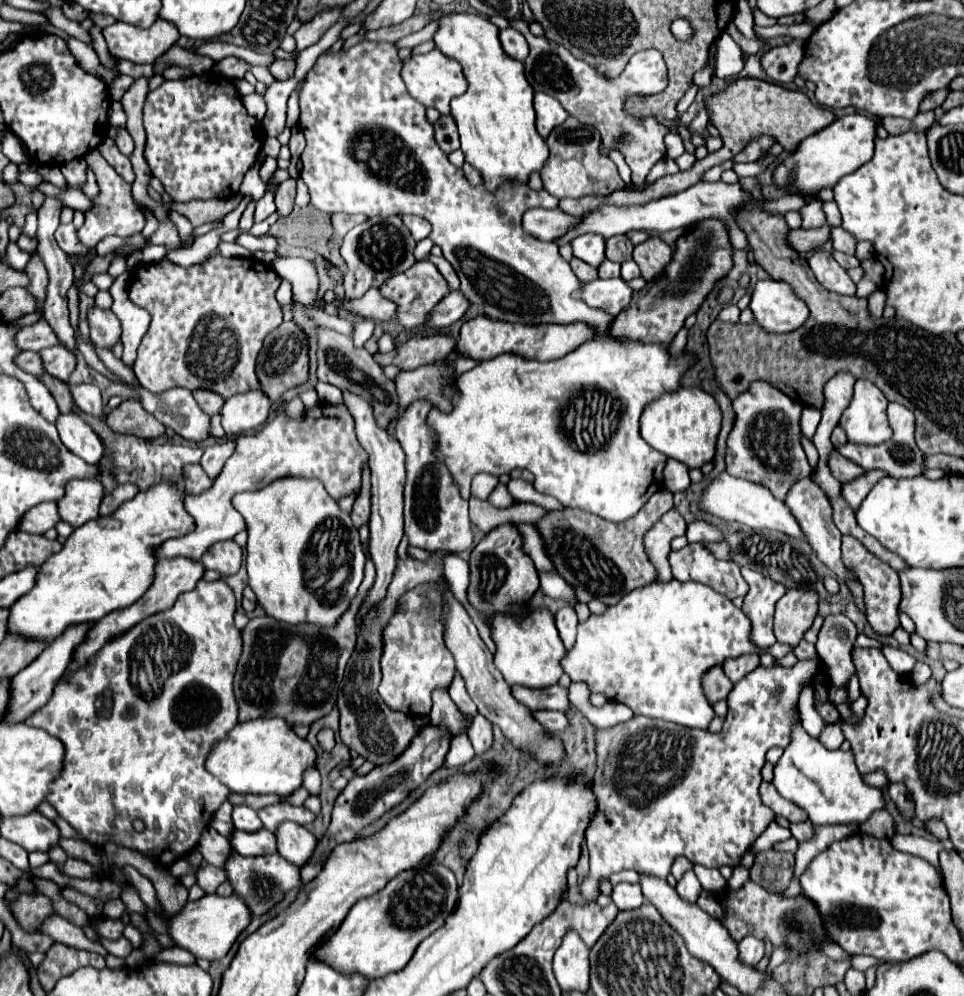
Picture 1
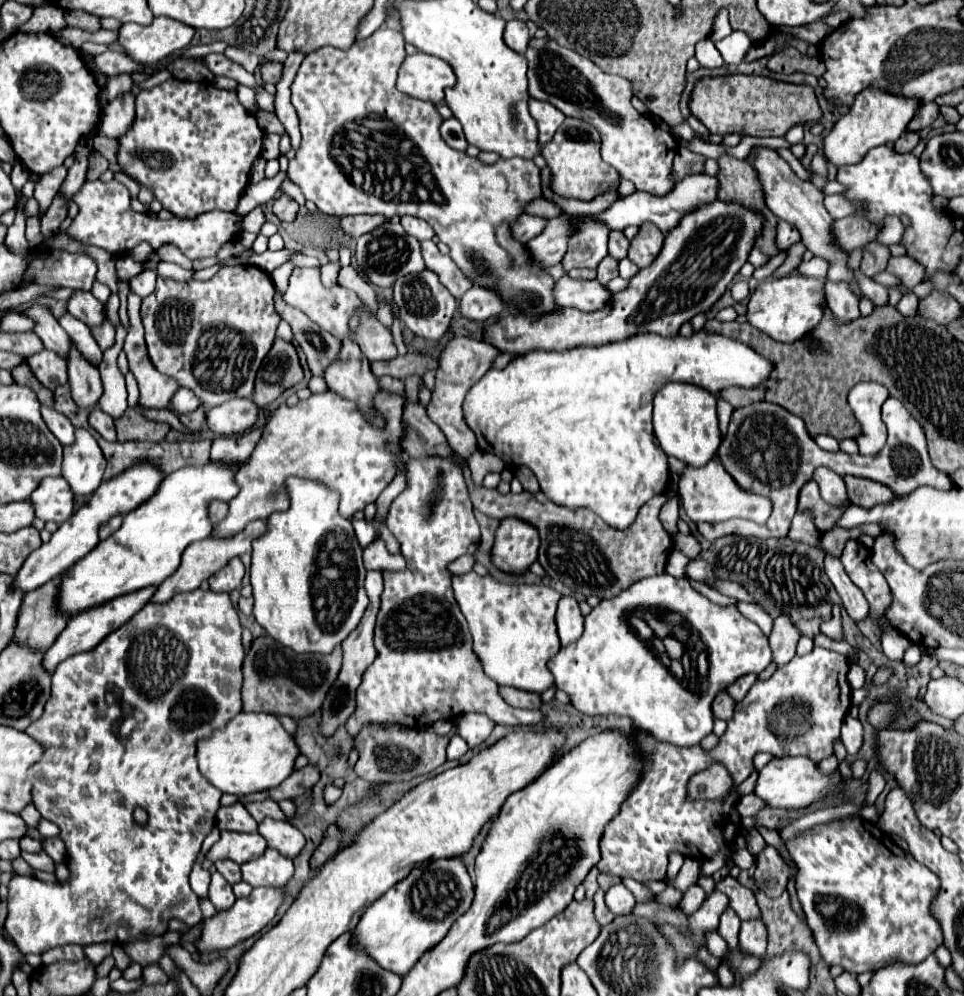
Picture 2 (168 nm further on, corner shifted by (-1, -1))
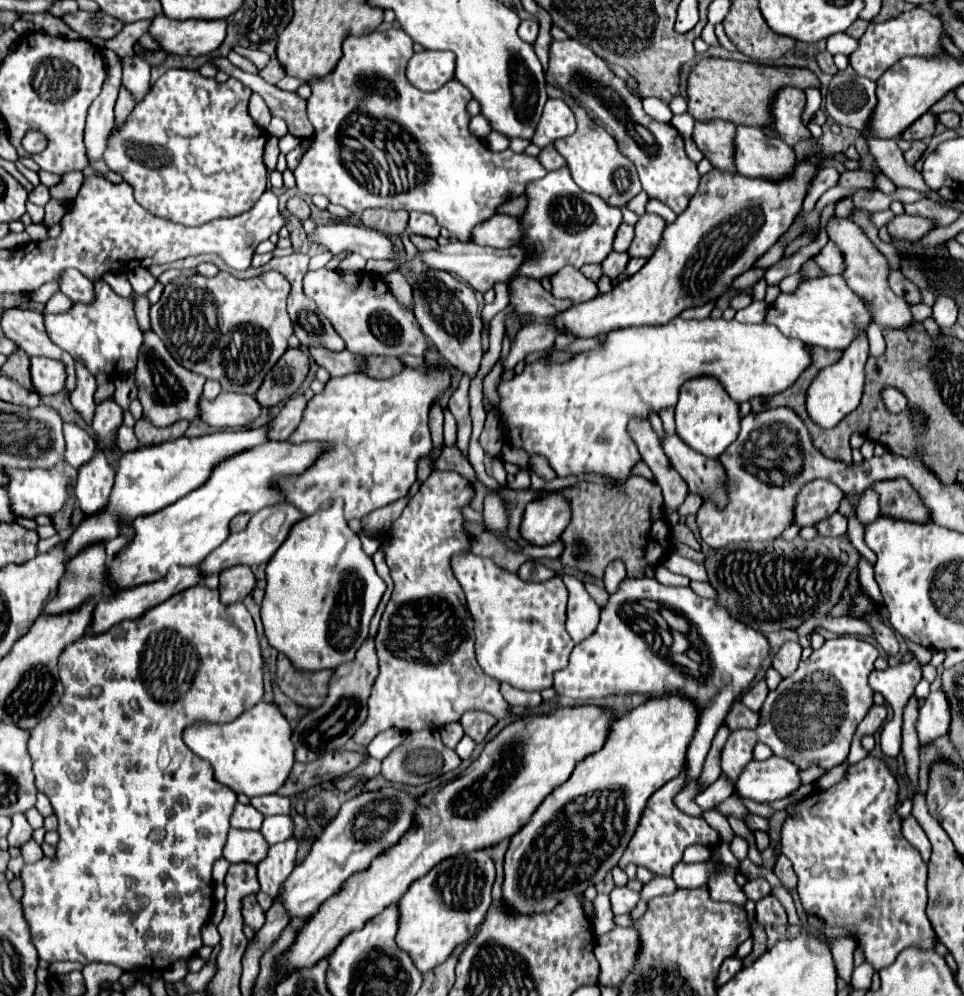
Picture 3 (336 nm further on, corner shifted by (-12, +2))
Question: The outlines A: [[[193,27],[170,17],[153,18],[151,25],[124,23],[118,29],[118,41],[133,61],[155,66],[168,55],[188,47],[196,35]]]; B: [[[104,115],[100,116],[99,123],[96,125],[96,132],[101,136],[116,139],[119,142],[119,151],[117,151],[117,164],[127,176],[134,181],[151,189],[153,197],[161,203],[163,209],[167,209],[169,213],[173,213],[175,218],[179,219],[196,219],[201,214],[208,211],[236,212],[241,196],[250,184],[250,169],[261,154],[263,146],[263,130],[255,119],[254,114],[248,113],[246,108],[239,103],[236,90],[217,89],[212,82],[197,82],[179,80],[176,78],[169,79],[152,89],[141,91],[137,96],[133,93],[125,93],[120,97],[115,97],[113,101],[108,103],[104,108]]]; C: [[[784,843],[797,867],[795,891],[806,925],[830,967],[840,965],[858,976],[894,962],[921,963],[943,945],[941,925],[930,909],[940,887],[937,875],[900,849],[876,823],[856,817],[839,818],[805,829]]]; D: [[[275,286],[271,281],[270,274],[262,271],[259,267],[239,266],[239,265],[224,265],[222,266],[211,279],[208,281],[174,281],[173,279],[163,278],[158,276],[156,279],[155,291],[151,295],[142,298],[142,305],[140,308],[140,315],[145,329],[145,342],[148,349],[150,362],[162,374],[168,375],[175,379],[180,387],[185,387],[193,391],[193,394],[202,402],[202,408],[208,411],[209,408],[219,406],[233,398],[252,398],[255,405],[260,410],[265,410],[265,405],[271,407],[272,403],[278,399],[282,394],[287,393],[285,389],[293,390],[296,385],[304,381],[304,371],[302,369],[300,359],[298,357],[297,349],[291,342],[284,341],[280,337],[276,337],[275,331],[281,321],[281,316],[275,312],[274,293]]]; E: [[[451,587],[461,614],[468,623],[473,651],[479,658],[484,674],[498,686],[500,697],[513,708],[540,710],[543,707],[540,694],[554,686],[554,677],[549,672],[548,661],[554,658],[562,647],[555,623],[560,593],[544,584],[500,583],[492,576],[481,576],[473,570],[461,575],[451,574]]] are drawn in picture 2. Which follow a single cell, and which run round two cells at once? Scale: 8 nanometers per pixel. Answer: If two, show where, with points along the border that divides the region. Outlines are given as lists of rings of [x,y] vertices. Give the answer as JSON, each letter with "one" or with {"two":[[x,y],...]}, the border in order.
{"A":"one","B":{"two":[[136,96],[134,98],[135,111],[132,124],[116,139]]},"C":"one","D":{"two":[[276,337],[256,372],[252,397]]},"E":{"two":[[498,686],[515,686],[518,689],[529,690],[539,694]]}}

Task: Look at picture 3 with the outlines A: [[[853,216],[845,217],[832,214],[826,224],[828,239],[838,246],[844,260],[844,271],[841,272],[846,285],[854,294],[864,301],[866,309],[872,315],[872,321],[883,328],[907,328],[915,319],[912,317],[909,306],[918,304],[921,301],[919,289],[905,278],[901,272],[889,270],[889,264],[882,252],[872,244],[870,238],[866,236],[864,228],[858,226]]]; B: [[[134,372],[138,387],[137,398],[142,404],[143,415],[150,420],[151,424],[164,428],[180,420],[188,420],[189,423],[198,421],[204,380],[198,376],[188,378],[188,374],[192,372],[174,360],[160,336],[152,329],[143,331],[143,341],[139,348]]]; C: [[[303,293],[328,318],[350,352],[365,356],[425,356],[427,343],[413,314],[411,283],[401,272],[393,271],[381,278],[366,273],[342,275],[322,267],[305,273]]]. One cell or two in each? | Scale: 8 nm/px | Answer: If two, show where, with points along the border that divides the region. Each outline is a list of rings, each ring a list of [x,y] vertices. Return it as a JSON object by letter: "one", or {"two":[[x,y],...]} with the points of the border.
{"A":{"two":[[890,271],[886,278],[888,286],[909,305]]},"B":"one","C":{"two":[[382,278],[382,281],[393,297],[402,306],[411,306]]}}

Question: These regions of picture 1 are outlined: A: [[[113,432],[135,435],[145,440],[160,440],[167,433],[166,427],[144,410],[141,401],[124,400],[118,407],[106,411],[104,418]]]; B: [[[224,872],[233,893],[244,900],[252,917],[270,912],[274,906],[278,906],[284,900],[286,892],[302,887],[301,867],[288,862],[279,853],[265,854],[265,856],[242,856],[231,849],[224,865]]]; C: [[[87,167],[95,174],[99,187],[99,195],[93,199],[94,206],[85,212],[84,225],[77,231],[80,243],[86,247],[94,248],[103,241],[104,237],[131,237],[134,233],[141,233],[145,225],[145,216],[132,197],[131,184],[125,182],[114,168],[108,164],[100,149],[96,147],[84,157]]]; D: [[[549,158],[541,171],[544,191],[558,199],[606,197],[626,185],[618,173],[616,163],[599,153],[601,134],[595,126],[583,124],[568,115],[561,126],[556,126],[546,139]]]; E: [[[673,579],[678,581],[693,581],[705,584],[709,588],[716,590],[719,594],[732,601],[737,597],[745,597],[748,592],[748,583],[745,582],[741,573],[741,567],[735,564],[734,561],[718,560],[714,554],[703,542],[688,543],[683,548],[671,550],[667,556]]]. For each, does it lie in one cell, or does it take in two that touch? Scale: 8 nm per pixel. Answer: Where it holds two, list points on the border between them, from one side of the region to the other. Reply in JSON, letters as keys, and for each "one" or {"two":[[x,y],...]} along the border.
{"A":"one","B":"one","C":"one","D":"one","E":"one"}

